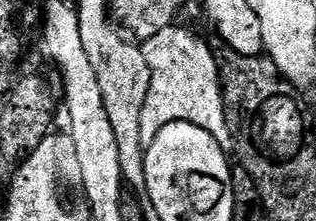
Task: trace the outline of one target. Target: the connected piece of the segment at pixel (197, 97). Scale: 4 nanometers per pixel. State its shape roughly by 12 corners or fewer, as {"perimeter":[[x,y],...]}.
{"perimeter":[[178,24],[142,42],[149,143],[169,123],[233,142],[215,49]]}

